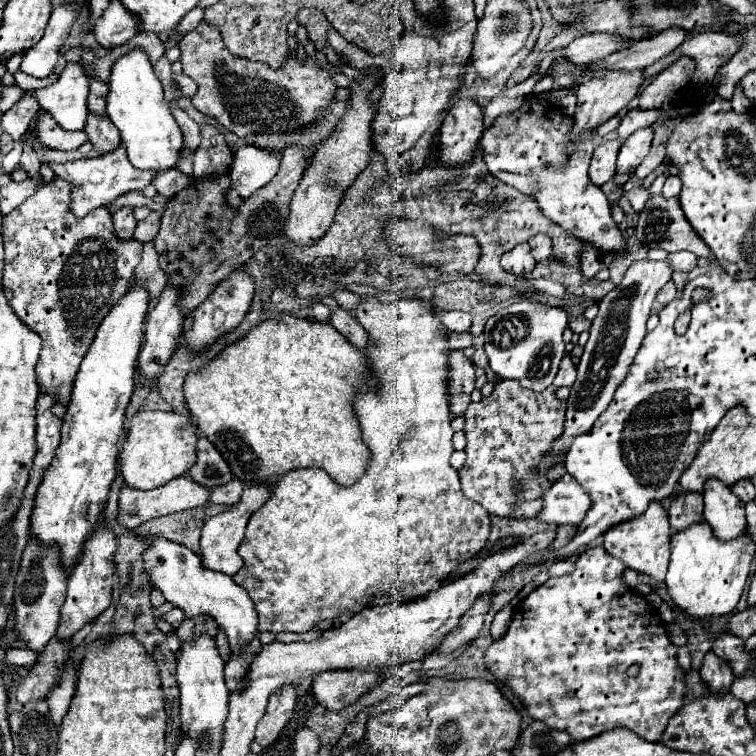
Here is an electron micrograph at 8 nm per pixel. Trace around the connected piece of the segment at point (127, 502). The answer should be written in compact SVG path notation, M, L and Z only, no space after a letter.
M176 477L170 483L156 487L156 489L148 489L148 491L124 487L120 491L120 499L118 499L118 503L120 503L120 523L128 529L136 529L138 525L146 523L152 517L170 515L170 513L178 513L178 511L184 511L184 509L200 507L200 505L210 501L208 495L210 495L208 489L200 487L200 483L192 483L192 479L188 479L188 477Z

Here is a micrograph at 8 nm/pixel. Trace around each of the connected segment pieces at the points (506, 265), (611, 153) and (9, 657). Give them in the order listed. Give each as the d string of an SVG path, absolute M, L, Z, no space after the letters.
M522 243L522 245L516 245L512 251L504 253L500 257L500 265L504 271L508 273L514 273L514 275L526 275L534 269L536 261L532 259L530 255L530 247L528 243Z
M604 141L596 147L590 163L590 179L594 185L604 185L616 173L616 155L620 149L620 141Z
M13 648L6 652L4 662L11 663L18 666L28 667L36 662L37 654L32 650L26 648Z

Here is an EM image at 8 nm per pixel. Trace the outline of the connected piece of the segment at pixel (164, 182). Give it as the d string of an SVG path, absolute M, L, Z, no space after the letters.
M172 169L172 171L162 171L160 175L156 175L152 179L152 185L156 187L156 191L160 195L166 197L174 197L178 191L182 191L186 185L190 183L190 177L184 175L180 169Z

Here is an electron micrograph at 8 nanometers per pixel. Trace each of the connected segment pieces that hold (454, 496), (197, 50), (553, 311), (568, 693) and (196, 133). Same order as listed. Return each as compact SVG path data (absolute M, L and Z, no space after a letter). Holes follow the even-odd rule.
M364 297L362 303L352 311L352 315L358 319L358 323L366 329L366 333L370 337L370 345L366 347L364 353L366 353L370 377L376 381L374 391L358 393L352 399L352 407L354 407L354 413L360 421L364 443L370 449L370 461L368 461L364 475L356 481L356 485L348 485L348 487L332 481L332 477L326 471L294 469L276 481L276 485L272 489L272 497L250 517L244 541L238 547L238 555L244 559L244 567L236 573L234 581L240 583L248 591L248 595L252 597L254 607L258 611L258 619L260 619L260 625L258 625L260 631L306 633L314 627L314 623L318 623L322 619L336 619L342 611L348 611L348 609L358 613L368 605L412 601L416 597L426 595L428 591L438 589L440 583L456 571L456 565L460 561L474 557L480 549L486 547L486 541L488 541L490 515L480 505L464 505L466 497L464 497L462 487L460 487L460 475L450 465L450 457L454 453L454 445L452 445L454 429L450 425L452 413L450 413L450 389L448 389L450 347L448 347L448 335L446 335L442 323L438 319L438 313L432 307L432 299L424 301L422 297L412 297L412 299L398 299L398 301L380 301L376 297Z
M200 21L194 31L182 37L180 51L182 51L180 63L184 65L184 73L198 83L198 91L192 97L192 105L200 113L214 117L218 123L222 123L228 131L236 133L238 137L246 137L248 133L256 133L256 131L288 131L288 129L304 127L312 123L318 117L320 109L334 99L336 83L330 79L330 73L318 65L318 61L308 57L306 63L300 65L296 61L296 55L290 53L286 65L280 69L270 69L264 63L252 63L248 59L232 55L224 45L220 31L206 21Z
M524 301L524 305L510 305L486 321L484 349L492 371L500 379L518 379L522 387L544 391L552 385L560 359L564 357L562 333L568 325L568 309Z
M590 547L586 549L584 553L580 553L574 561L574 571L568 573L568 575L562 575L562 577L550 577L544 585L540 585L538 589L534 589L522 603L520 607L514 611L514 617L508 625L508 631L504 637L500 637L498 641L494 641L488 651L484 653L484 665L486 669L496 677L500 679L502 683L506 683L512 693L522 701L522 705L526 707L528 715L532 719L538 719L542 723L546 723L548 727L552 729L560 729L560 731L566 731L568 735L572 735L572 741L586 741L590 737L596 737L604 731L610 731L614 727L628 727L630 731L634 731L638 737L646 739L646 741L660 741L664 729L666 729L666 723L668 719L684 705L686 701L686 679L684 679L684 671L680 669L678 665L678 659L676 659L676 653L678 653L678 647L668 639L668 631L666 631L666 625L664 621L658 617L658 623L656 623L656 611L654 607L646 601L644 595L632 591L626 583L624 583L624 575L622 575L626 566L623 561L616 559L608 555L604 551L604 547ZM638 663L640 665L640 673L638 677L628 677L626 675L626 669L630 665Z
M176 99L170 101L170 111L172 111L172 117L176 119L176 123L180 125L182 133L184 133L186 147L188 149L196 149L200 145L200 125L196 121L192 121L186 111L180 109L180 105L178 105Z

